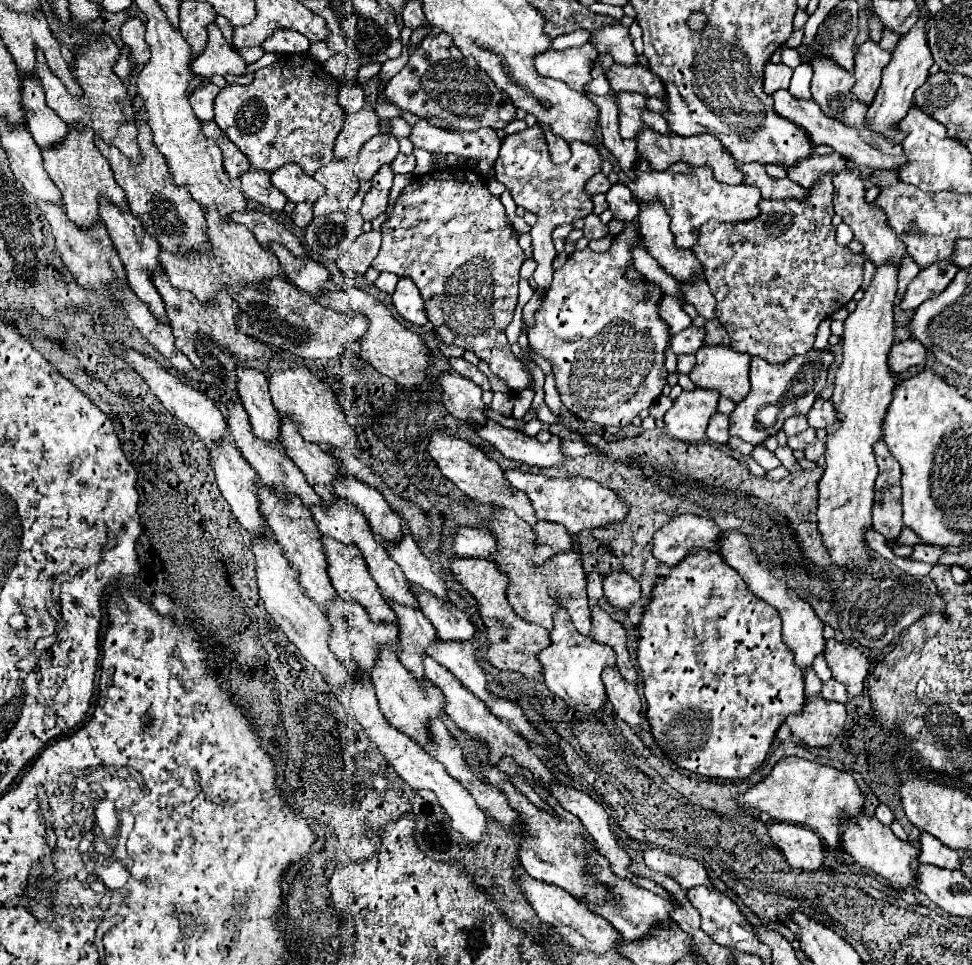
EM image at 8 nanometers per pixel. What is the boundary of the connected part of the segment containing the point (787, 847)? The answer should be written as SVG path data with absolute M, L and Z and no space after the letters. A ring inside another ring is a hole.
M775 822L767 826L771 840L794 868L807 871L823 869L824 847L815 832L795 824Z

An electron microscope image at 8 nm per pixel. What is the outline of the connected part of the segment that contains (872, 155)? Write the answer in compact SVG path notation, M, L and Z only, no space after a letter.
M787 90L775 92L773 100L775 100L773 112L777 116L783 116L783 118L791 120L801 130L805 130L813 144L829 144L835 152L853 160L857 166L869 166L869 168L875 168L875 170L895 170L895 172L899 172L899 168L905 166L905 162L907 162L907 156L905 156L901 146L887 144L887 140L883 140L883 136L879 136L877 132L871 132L867 128L849 128L843 122L825 116L813 100L795 100Z

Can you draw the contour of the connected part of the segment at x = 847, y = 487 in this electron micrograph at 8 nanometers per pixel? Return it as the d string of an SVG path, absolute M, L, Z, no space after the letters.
M887 262L887 264L881 264L877 266L875 270L875 276L871 280L871 284L865 288L865 296L857 302L855 310L847 316L845 320L845 334L843 334L843 362L839 364L839 370L835 374L835 390L833 390L833 396L831 396L831 402L835 406L835 412L837 412L837 420L835 424L827 426L827 444L825 444L825 470L823 470L823 476L819 480L819 510L817 510L817 518L819 518L819 532L823 536L823 544L827 546L831 558L839 564L845 564L849 560L853 560L853 568L855 566L861 566L865 562L871 560L871 554L869 550L865 548L865 532L871 528L871 504L873 504L873 486L875 486L875 476L877 476L877 464L875 464L875 458L873 458L873 444L881 438L881 422L883 422L883 416L887 412L887 404L891 404L891 396L893 396L893 378L891 378L891 372L887 368L887 352L893 344L893 306L895 306L895 294L897 294L897 266L893 262Z

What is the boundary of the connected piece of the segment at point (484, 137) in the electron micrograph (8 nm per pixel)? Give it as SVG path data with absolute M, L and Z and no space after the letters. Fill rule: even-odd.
M419 120L413 126L413 132L409 136L413 146L425 148L427 152L443 152L443 154L455 154L463 158L471 158L477 162L479 174L487 176L493 170L493 164L499 156L499 144L491 128L481 128L477 132L447 132L443 128L435 128L427 124L425 120Z

